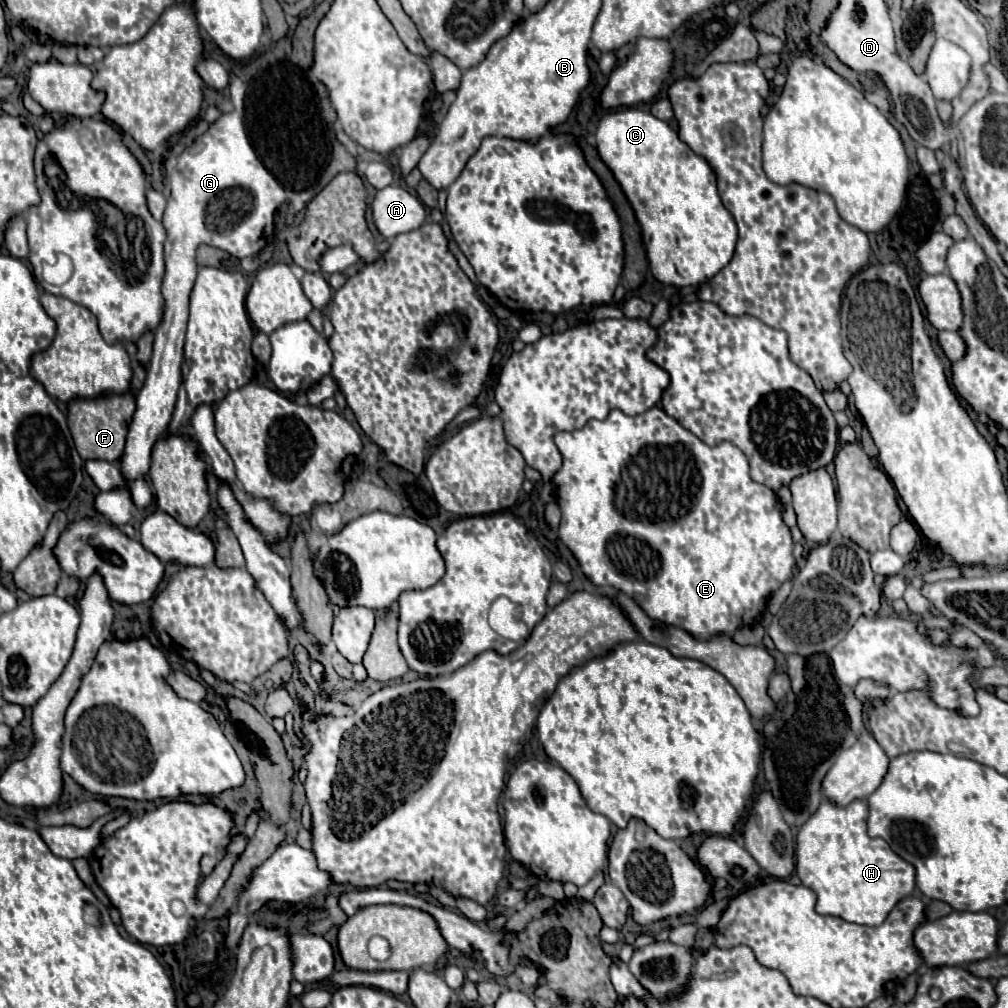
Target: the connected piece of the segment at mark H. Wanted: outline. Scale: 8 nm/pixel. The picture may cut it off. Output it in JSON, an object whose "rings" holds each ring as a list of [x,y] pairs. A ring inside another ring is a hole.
{"rings":[[[825,799],[819,809],[799,827],[797,833],[797,875],[801,883],[815,891],[817,907],[821,915],[841,917],[843,921],[857,925],[881,925],[895,903],[915,891],[915,867],[895,855],[885,839],[873,839],[867,835],[867,817],[869,807],[865,799],[851,801],[841,807]]]}

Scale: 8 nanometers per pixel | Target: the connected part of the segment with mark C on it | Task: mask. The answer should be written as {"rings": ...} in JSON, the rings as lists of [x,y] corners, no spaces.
{"rings":[[[619,109],[607,113],[599,121],[595,139],[601,159],[613,171],[637,215],[637,221],[643,231],[643,245],[647,249],[649,265],[657,281],[675,287],[701,285],[731,261],[737,245],[737,225],[719,199],[717,175],[701,155],[695,155],[679,139],[677,131],[669,123],[657,119],[649,111]]]}

